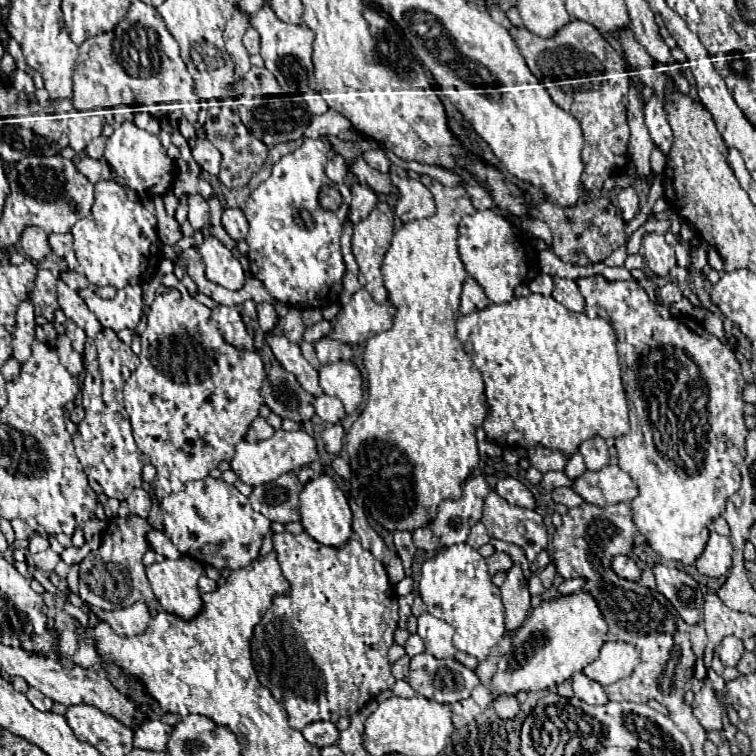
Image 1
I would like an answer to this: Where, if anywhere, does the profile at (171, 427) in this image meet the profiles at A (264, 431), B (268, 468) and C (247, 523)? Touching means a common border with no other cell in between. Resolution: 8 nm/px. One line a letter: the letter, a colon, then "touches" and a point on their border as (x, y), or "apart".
A: touches (250, 425)
B: touches (234, 449)
C: touches (184, 486)

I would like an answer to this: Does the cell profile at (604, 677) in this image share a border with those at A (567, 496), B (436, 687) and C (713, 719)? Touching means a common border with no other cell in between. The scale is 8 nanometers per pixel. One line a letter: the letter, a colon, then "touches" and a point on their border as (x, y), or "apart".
A: apart
B: apart
C: apart

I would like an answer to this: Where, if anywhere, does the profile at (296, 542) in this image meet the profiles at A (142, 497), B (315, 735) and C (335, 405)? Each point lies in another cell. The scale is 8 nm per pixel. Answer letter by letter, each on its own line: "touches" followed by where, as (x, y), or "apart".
A: apart
B: touches (317, 721)
C: apart

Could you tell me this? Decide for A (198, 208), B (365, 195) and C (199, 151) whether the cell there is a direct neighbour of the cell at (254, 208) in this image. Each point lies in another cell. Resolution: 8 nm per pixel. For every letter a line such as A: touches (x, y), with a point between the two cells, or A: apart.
A: apart
B: touches (351, 198)
C: apart

